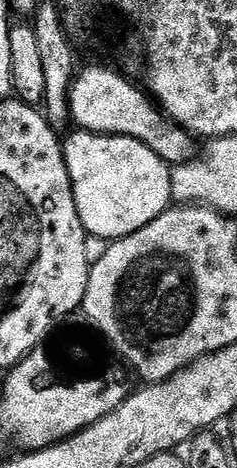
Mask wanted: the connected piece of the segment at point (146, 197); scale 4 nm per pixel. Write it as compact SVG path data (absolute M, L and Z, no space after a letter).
M80 129L64 140L65 164L75 193L75 205L92 238L122 239L155 221L174 202L171 167L131 137L93 135Z

